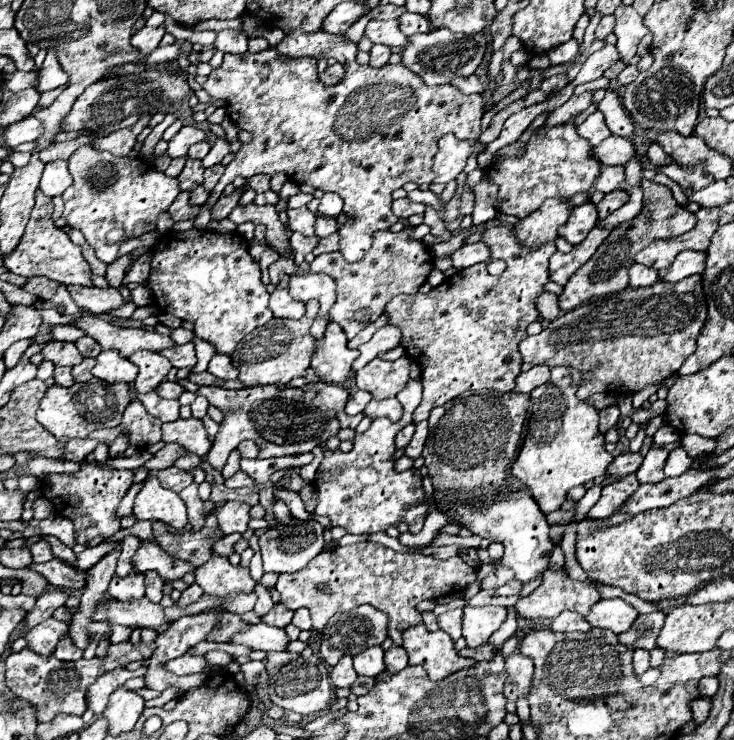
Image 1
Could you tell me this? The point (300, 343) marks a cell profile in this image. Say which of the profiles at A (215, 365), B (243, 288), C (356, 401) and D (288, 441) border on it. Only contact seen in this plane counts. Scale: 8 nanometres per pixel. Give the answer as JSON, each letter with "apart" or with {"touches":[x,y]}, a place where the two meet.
{"A":{"touches":[234,365]},"B":{"touches":[249,333]},"C":"apart","D":{"touches":[265,384]}}

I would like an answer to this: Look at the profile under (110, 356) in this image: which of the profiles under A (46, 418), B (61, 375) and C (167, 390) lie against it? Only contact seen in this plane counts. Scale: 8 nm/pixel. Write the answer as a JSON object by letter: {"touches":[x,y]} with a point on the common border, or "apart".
{"A":{"touches":[113,383]},"B":"apart","C":"apart"}

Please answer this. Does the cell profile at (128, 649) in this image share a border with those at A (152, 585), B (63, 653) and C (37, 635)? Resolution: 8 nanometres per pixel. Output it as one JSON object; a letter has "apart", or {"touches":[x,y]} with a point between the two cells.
{"A":"apart","B":{"touches":[66,660]},"C":{"touches":[39,652]}}

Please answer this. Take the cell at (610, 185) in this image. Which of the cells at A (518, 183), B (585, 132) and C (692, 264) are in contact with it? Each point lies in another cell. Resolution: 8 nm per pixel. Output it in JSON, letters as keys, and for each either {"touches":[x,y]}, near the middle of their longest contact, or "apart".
{"A":{"touches":[596,178]},"B":"apart","C":"apart"}

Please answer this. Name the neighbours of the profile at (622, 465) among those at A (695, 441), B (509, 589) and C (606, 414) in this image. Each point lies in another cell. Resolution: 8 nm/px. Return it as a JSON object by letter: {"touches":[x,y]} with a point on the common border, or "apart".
{"A":"apart","B":"apart","C":"apart"}

